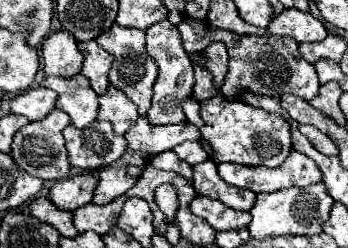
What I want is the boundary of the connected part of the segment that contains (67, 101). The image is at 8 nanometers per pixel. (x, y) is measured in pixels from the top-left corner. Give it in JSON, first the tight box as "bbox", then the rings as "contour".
{"bbox":[42,75,98,127],"contour":[[[76,75],[70,79],[62,77],[46,77],[42,81],[44,87],[50,87],[58,93],[56,107],[70,115],[74,127],[86,127],[96,121],[98,113],[98,95],[90,87],[84,75]]]}

